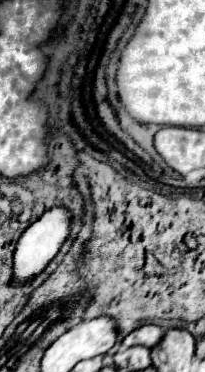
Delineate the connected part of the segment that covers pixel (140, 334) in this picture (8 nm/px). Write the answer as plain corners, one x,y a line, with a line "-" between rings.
142,325
142,327
134,329
130,335
124,337
122,347
128,349
128,347
134,347
134,345
142,345
142,347
152,349
162,341
162,335
164,335
164,331
158,325

